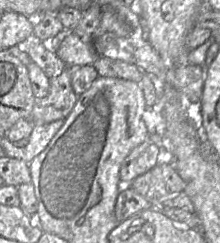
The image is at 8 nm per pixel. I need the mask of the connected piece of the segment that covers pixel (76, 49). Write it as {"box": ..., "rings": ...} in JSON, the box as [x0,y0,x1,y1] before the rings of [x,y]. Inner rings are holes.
{"box":[55,32,99,67],"rings":[[[74,32],[62,40],[55,53],[67,67],[92,65],[99,57],[93,48],[91,38],[81,38]]]}

